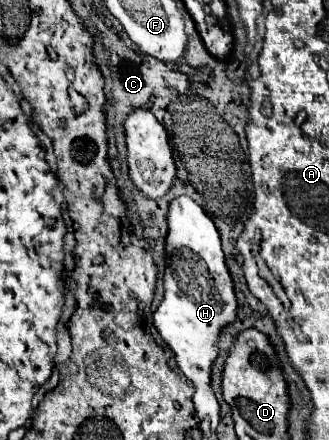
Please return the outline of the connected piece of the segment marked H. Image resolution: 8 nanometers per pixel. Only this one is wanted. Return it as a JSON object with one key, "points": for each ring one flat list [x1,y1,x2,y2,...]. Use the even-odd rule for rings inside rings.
{"points":[[188,195,176,197,168,207,168,235,166,235,166,269,164,269,164,299,154,311,154,327,164,339,164,343,174,351,178,369,194,383,196,393,192,397,198,417,208,415,210,421,218,421,218,401,210,389,210,367,216,359,216,341,218,333,226,323,232,323,236,319,236,297,232,279,228,273,228,267,224,263,224,253,220,247,220,235,212,223,212,219,204,213,204,209,190,199]]}

